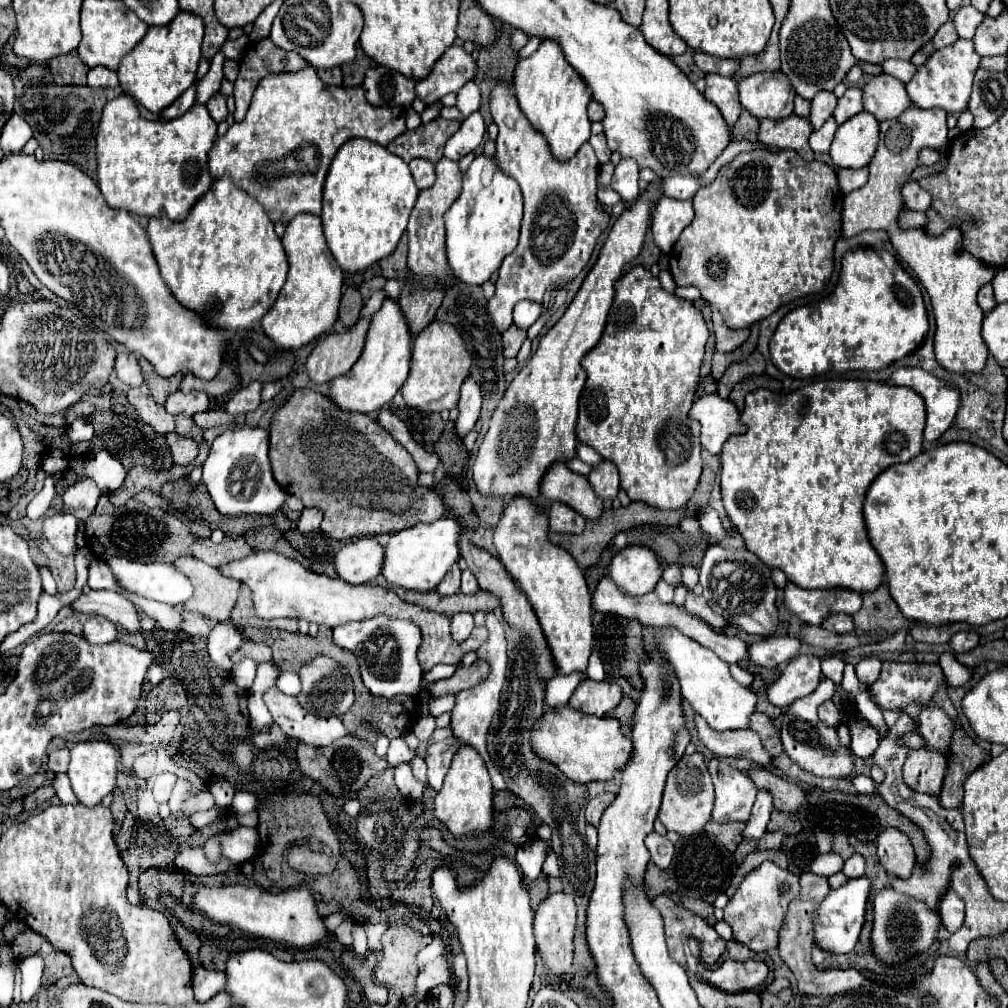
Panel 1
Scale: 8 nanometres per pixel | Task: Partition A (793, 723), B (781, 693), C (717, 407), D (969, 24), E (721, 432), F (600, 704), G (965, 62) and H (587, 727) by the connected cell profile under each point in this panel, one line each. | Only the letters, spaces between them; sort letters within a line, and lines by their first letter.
A
B
C E
D
F
G
H

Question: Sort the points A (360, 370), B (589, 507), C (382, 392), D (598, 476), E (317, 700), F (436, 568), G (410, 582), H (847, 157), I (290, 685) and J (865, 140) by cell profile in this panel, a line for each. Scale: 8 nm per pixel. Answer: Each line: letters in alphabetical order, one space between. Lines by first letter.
A C
B
D
E
F G
H J
I

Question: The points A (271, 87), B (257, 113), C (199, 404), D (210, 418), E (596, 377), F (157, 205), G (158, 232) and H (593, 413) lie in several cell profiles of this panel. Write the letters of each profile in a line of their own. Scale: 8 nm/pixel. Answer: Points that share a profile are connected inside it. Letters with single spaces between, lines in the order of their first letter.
A B
C
D
E H
F
G

